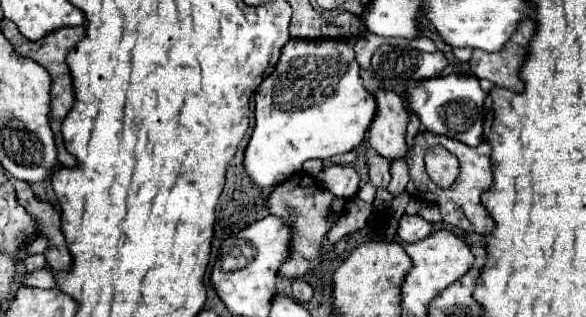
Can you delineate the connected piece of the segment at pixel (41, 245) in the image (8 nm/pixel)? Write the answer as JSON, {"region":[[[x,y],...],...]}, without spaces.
{"region":[[[44,237],[37,238],[34,242],[30,243],[25,247],[25,249],[20,253],[20,257],[22,258],[23,252],[28,255],[34,254],[44,254],[48,249],[48,241]]]}

